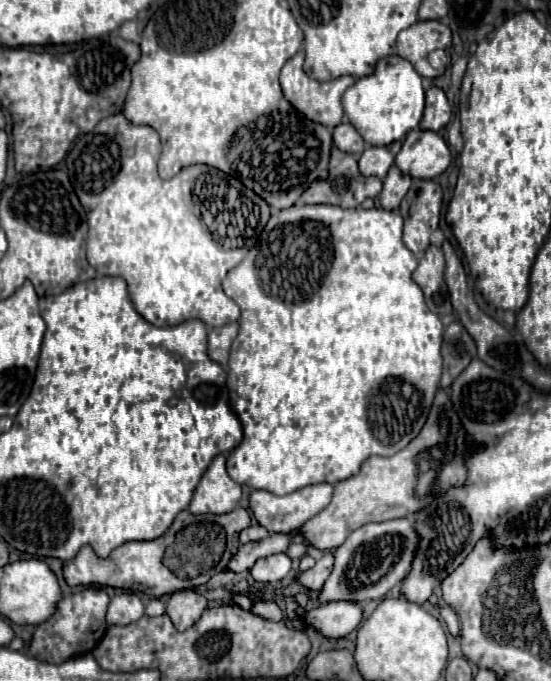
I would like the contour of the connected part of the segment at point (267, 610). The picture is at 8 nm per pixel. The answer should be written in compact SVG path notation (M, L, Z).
M265 600L253 602L251 612L257 614L257 616L263 616L263 618L267 618L267 620L273 620L273 622L283 620L282 611L275 602L265 602Z

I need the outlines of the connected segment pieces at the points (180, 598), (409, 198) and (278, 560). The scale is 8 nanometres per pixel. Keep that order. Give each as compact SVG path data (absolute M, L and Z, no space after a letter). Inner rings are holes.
M193 590L175 592L167 602L167 614L179 632L193 626L205 608L207 608L207 598Z
M413 180L411 190L401 202L401 216L405 218L403 242L421 258L429 246L429 236L435 232L441 216L441 186L433 180Z
M281 552L267 558L259 558L259 562L255 562L255 566L251 568L251 576L261 584L271 584L285 578L289 570L291 570L291 558L285 552Z

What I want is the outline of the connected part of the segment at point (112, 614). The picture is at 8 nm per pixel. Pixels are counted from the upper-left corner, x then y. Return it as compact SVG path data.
M133 592L119 594L111 600L107 610L107 624L131 624L145 614L141 598Z

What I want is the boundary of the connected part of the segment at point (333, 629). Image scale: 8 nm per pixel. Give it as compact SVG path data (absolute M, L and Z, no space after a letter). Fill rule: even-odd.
M327 602L319 608L313 608L305 614L305 624L317 628L327 638L343 638L353 632L363 622L363 604L361 602Z

